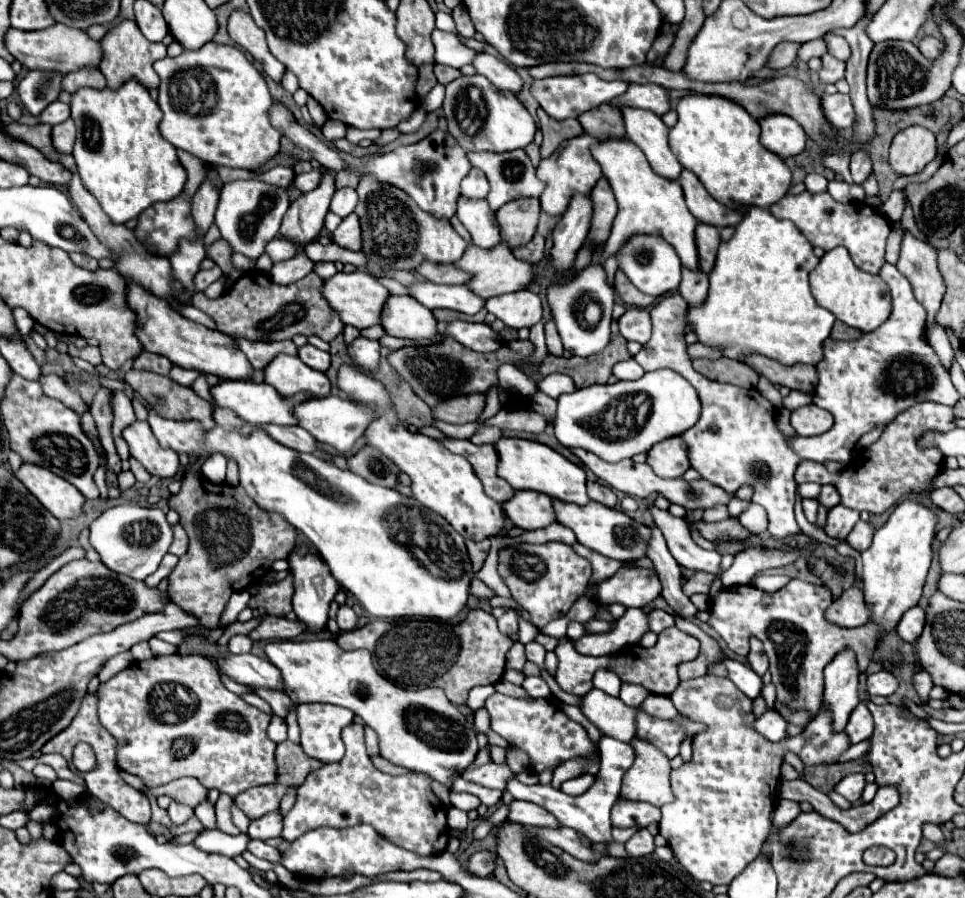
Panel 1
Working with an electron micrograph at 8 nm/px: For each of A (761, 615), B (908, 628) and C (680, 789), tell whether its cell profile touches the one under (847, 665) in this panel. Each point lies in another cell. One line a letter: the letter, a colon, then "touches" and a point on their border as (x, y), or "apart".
A: touches (830, 662)
B: apart
C: touches (831, 720)

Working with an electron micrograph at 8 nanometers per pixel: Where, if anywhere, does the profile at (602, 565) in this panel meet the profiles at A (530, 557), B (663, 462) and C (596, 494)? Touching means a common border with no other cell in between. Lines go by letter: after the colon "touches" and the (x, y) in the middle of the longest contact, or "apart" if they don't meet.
A: touches (587, 560)
B: apart
C: apart

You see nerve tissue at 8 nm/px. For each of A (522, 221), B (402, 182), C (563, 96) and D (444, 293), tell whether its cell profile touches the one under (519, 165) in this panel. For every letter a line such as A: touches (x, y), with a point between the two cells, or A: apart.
A: touches (517, 199)
B: touches (468, 160)
C: apart
D: apart

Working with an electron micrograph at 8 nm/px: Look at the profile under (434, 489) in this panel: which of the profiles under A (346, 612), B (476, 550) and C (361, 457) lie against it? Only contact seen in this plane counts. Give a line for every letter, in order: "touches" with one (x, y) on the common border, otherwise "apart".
A: apart
B: touches (477, 540)
C: touches (386, 455)

